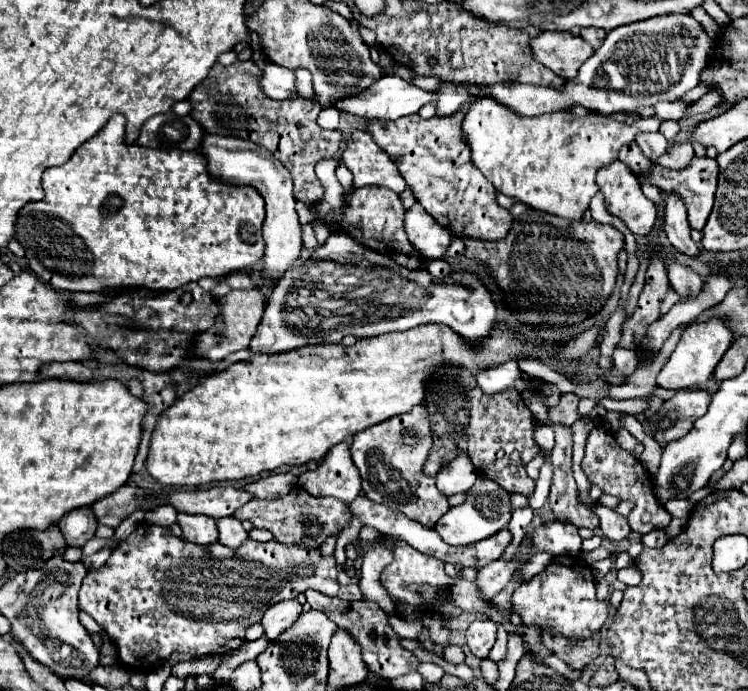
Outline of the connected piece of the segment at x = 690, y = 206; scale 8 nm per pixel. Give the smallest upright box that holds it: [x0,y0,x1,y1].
[649,157,719,231]

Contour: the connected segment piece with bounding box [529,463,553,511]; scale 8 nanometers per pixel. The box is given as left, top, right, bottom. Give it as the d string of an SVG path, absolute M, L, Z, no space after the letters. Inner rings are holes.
M545 463L541 467L541 473L539 473L539 479L537 479L537 485L535 485L535 495L531 495L531 499L529 499L529 505L531 505L533 511L539 511L547 503L551 479L553 479L553 465Z

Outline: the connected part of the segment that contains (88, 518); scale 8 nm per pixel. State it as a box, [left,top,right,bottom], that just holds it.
[57,507,97,547]

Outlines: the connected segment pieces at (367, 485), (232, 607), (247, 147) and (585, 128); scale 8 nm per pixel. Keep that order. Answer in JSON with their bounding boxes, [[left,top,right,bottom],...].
[[351,405,451,527],[79,523,363,669],[201,135,303,295],[463,97,693,219]]

